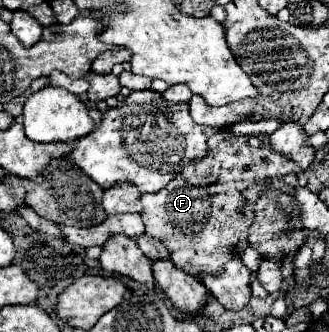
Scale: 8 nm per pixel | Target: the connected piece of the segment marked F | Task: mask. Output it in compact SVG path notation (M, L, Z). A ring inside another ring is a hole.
M219 131L209 137L205 157L191 161L187 167L183 167L183 171L161 191L141 195L141 217L145 223L145 233L167 245L171 253L169 259L175 263L175 267L181 267L191 275L219 273L219 269L223 269L229 259L241 257L243 249L249 245L247 237L253 221L253 205L259 193L267 187L281 189L297 185L307 185L307 179L303 175L303 169L295 165L295 161L283 157L271 147L251 147L247 143L247 137L237 137L231 131Z

